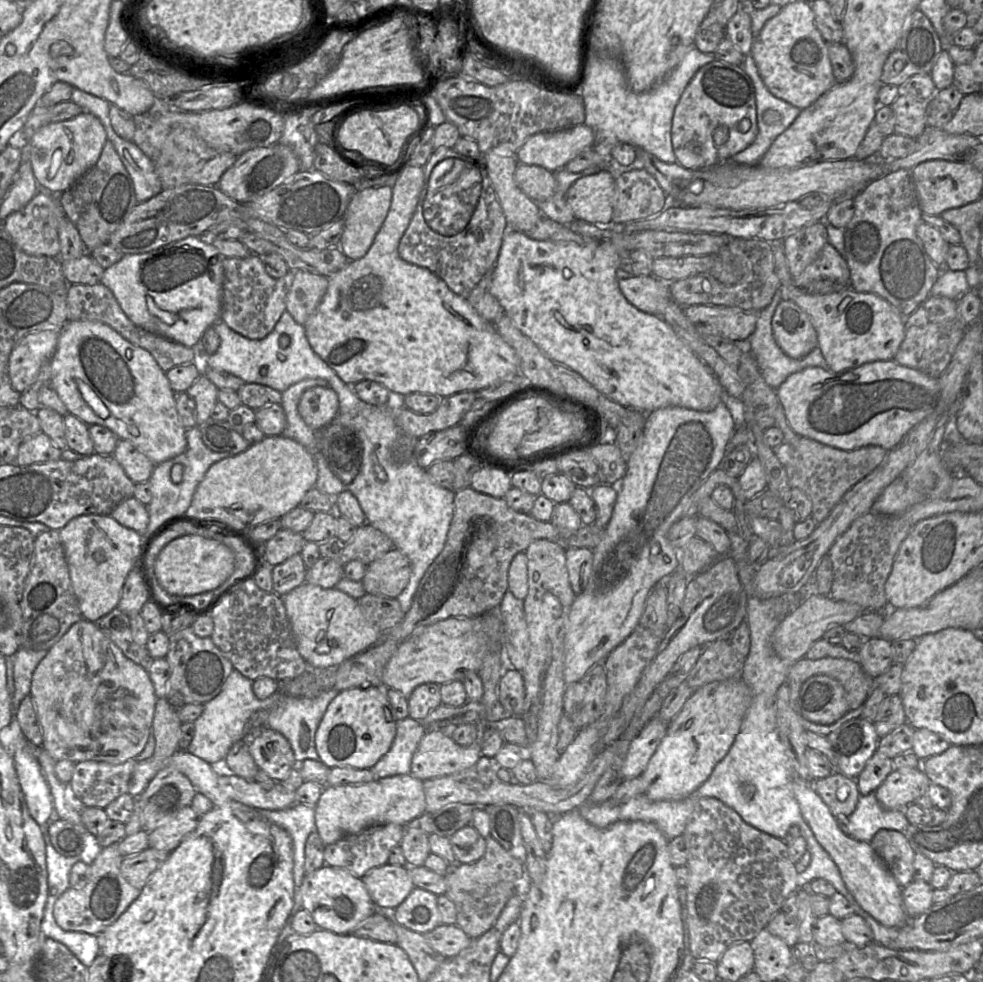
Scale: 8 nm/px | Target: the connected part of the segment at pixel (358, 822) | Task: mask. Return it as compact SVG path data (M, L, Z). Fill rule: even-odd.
M410 774L375 778L366 783L325 786L315 805L315 831L327 846L371 826L390 823L405 826L423 815L425 806L423 781Z

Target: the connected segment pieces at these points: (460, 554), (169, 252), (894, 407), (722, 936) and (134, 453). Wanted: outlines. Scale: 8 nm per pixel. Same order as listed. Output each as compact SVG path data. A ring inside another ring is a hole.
M471 487L455 493L454 514L442 551L421 578L412 604L401 622L382 634L403 641L417 627L432 625L450 617L475 617L497 609L508 590L508 570L513 557L525 552L535 540L547 539L564 548L595 548L603 528L582 525L575 531L561 530L550 521L540 521L513 510L504 498L477 492Z
M188 236L149 252L125 254L105 269L100 283L112 291L125 315L136 326L192 348L209 327L221 321L224 259L217 248L204 242L200 236ZM158 309L176 313L179 319L173 324L166 324L158 317Z
M892 359L840 373L806 367L791 374L776 389L776 395L797 435L845 451L875 445L889 452L935 409L940 385L937 378Z
M701 798L695 805L693 812L688 818L684 833L688 847L688 861L686 867L689 871L689 878L686 885L687 897L686 907L688 911L688 930L689 930L689 950L696 961L710 961L714 964L718 962L722 954L733 944L741 941L751 941L762 930L771 918L781 910L784 901L792 893L795 893L797 887L797 871L795 864L789 859L788 846L785 841L771 836L763 831L747 824L739 814L732 808L725 805L716 798Z
M119 439L112 455L135 484L149 481L156 466L128 440Z

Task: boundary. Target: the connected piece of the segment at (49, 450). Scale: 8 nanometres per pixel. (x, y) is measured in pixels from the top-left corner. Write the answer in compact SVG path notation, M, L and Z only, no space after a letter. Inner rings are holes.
M39 433L19 446L15 464L27 466L34 463L46 463L62 458L62 451L44 433Z

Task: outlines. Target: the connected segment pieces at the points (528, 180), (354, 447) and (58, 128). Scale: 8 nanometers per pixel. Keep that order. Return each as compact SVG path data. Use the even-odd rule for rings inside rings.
M519 164L514 174L519 188L536 203L543 203L557 190L555 173L541 166Z
M337 422L316 431L320 433L317 451L313 452L320 452L334 475L343 484L350 484L361 467L362 447L358 437L352 429Z
M84 111L69 120L50 123L37 130L29 139L29 145L33 173L41 191L58 195L69 189L97 163L106 141L101 121Z

